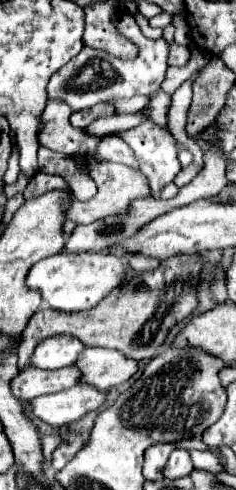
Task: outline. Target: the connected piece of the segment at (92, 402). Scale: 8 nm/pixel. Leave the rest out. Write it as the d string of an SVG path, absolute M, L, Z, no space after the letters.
M79 383L77 387L65 389L53 395L41 395L33 399L33 413L41 421L49 425L71 425L79 421L83 415L97 411L105 403L105 393L89 387L87 383Z

